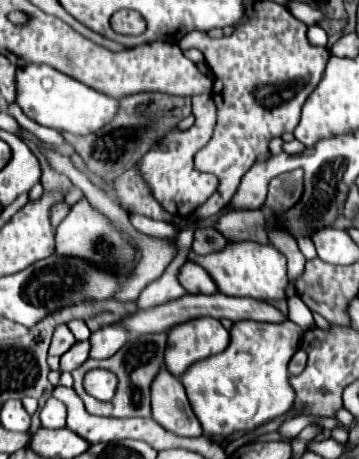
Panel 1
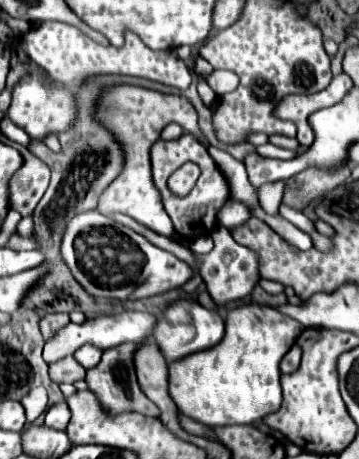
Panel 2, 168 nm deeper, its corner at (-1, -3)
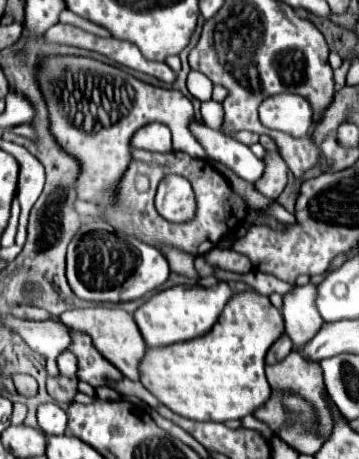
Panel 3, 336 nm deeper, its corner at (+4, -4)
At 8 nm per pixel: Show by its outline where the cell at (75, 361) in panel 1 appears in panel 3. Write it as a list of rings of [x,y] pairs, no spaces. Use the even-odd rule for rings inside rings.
[[[63,375],[59,377],[49,377],[47,379],[47,393],[57,401],[57,403],[71,403],[75,393],[77,393],[77,381],[67,379]]]

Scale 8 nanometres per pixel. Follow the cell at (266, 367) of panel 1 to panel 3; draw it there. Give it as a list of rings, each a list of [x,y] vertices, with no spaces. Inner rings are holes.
[[[243,291],[229,299],[219,321],[213,325],[209,333],[203,337],[195,337],[193,341],[181,341],[173,345],[165,345],[161,349],[147,347],[145,357],[141,359],[141,385],[153,393],[159,403],[169,407],[173,413],[193,419],[193,421],[219,421],[225,423],[229,419],[241,419],[251,415],[257,407],[261,407],[271,397],[271,387],[265,379],[265,353],[269,345],[285,331],[281,311],[275,309],[269,297],[259,295],[255,291]]]

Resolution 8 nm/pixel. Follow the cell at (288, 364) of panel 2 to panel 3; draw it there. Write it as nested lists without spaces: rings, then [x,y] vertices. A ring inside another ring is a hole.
[[[283,333],[283,335],[269,347],[269,353],[265,355],[267,365],[273,365],[273,363],[285,359],[285,357],[291,353],[291,349],[293,349],[293,343],[291,343],[291,339],[287,337],[287,333]]]

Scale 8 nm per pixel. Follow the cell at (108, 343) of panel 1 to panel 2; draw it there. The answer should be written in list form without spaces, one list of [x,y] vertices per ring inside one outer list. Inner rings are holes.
[[[86,344],[82,348],[78,348],[78,352],[74,352],[76,360],[84,366],[84,368],[92,368],[100,362],[100,356],[102,356],[102,348],[94,348],[92,344]]]

